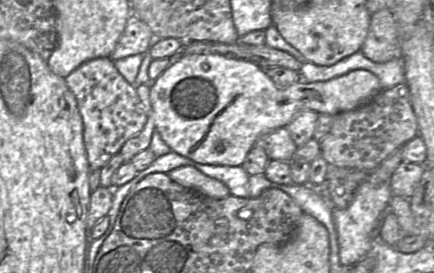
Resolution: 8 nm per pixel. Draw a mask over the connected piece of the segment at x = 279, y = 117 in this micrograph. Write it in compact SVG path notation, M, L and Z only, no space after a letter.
M179 53L173 58L164 59L171 59L171 65L150 83L155 130L171 151L200 164L241 166L262 135L287 127L299 111L313 110L318 114L334 116L366 104L382 91L379 78L364 69L356 69L328 81L308 83L301 77L299 82L291 86L279 88L265 69L243 59L219 54L179 56Z

